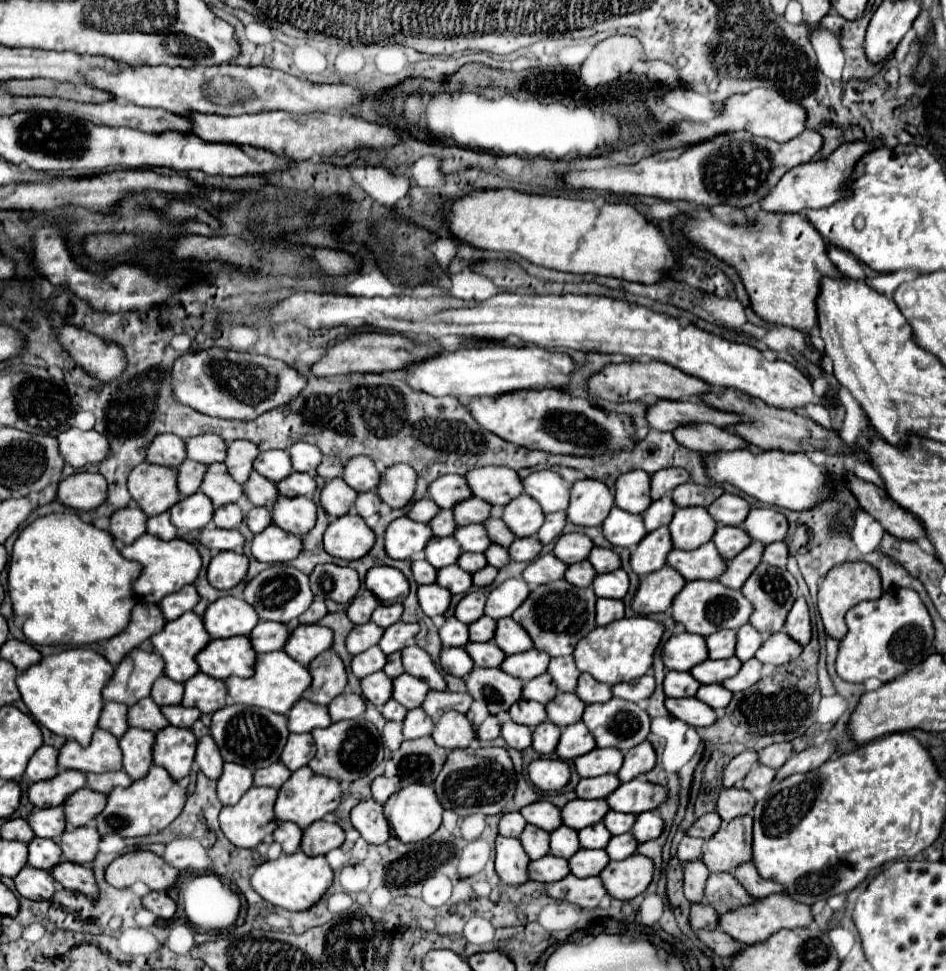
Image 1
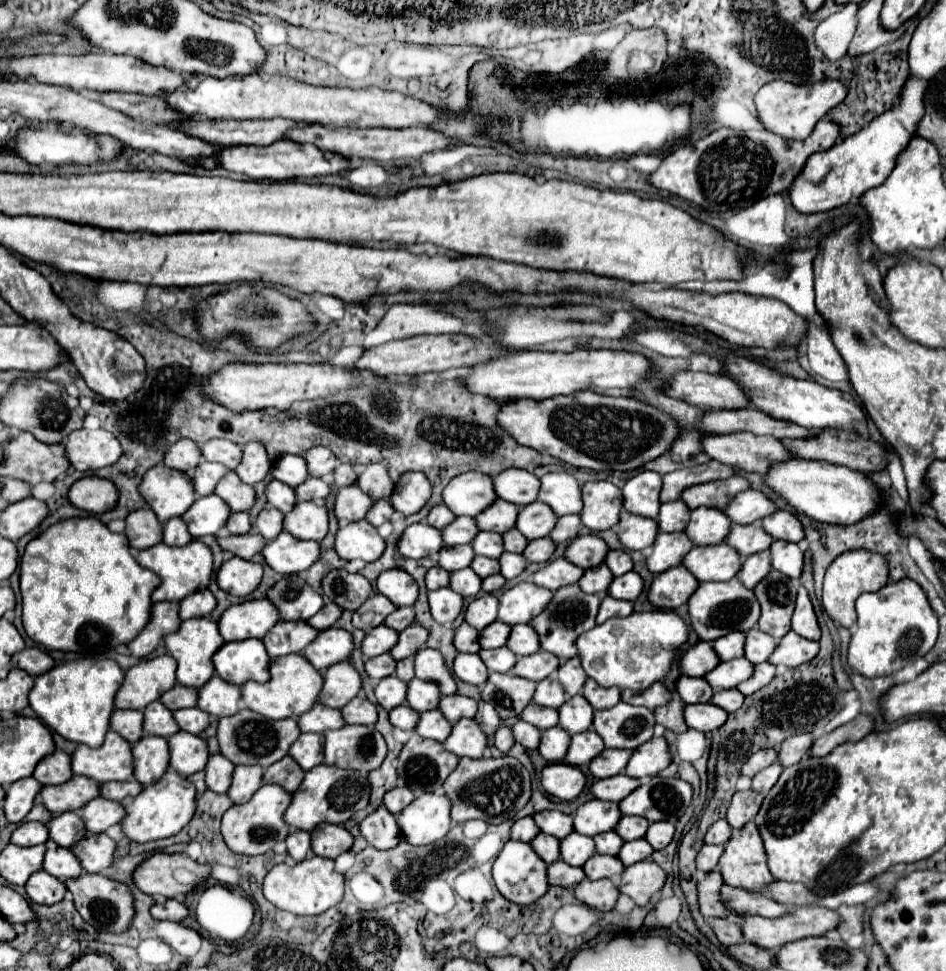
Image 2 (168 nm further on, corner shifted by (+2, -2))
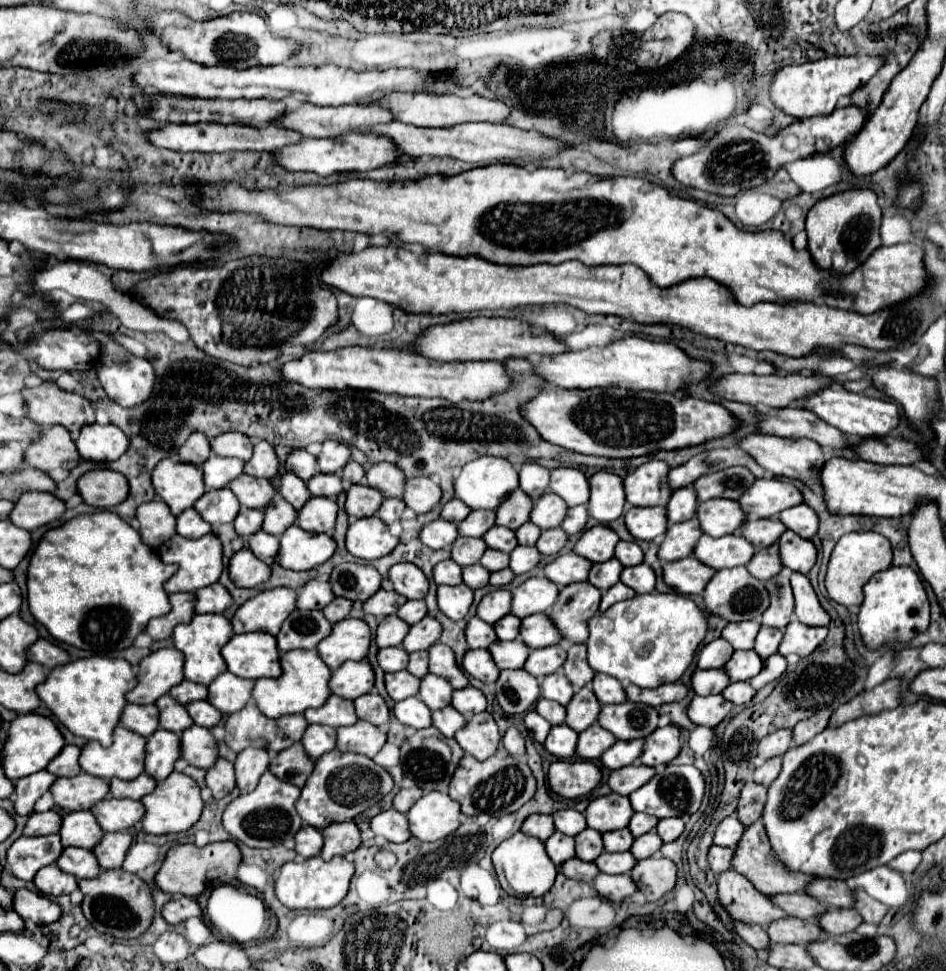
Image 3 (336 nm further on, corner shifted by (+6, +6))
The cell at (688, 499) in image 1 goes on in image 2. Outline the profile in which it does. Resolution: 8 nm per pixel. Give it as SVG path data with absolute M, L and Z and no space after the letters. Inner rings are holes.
M733 476L733 478L727 478L727 480L691 486L689 490L685 490L685 494L681 494L681 500L691 510L695 510L699 506L723 510L739 492L743 492L747 488L749 488L749 482L743 476Z

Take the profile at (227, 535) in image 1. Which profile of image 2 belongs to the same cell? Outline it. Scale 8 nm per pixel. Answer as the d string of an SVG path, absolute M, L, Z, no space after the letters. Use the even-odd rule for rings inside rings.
M243 534L243 536L227 536L227 538L219 538L219 544L223 550L233 552L235 556L241 556L245 560L253 560L255 556L259 556L265 548L265 538L261 534Z

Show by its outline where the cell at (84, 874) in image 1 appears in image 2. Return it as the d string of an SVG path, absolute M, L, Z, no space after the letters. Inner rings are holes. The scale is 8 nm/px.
M85 874L77 880L69 880L67 890L73 894L75 908L81 914L81 918L85 922L89 922L95 930L113 932L113 934L121 934L121 932L129 930L131 920L135 916L133 894L131 894L129 886L125 886L121 882L115 882L115 880L111 880L103 874Z

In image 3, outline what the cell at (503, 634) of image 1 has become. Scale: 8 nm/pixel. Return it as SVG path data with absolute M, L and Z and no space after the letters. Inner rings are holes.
M531 614L521 620L521 634L519 638L529 648L545 648L551 644L559 644L561 636L555 630L553 622L545 614Z

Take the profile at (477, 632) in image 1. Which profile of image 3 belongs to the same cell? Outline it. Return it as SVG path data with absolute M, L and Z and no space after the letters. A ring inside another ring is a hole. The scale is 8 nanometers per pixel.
M513 614L497 620L493 624L497 640L515 640L519 636L519 624L521 624L521 620L517 616L513 616Z

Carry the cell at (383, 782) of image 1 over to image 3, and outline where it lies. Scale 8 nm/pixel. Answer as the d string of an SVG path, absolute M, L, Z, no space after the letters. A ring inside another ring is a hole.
M413 786L413 788L401 788L397 794L395 794L395 798L393 798L393 808L397 810L397 812L407 812L413 804L415 804L415 800L419 800L421 798L421 790L417 788L417 786Z

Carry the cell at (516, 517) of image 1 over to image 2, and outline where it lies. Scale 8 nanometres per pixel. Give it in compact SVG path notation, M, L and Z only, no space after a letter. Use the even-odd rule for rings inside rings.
M533 502L521 506L521 514L517 518L517 530L525 534L525 538L535 540L549 536L555 524L557 524L557 514L545 502Z

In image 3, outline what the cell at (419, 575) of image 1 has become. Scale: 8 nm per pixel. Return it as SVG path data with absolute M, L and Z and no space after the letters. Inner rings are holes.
M443 560L433 568L433 580L437 584L461 584L461 566L451 562L451 560Z

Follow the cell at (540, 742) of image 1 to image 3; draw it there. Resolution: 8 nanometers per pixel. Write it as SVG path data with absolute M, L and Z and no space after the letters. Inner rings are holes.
M557 724L551 728L549 738L545 740L545 750L557 758L571 758L575 754L577 732L571 730L567 724Z

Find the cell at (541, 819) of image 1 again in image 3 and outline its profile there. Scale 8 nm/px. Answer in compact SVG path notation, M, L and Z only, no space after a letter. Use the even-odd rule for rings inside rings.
M557 810L551 814L553 816L553 822L555 822L555 828L567 836L575 836L579 834L581 830L587 828L585 824L585 816L577 810Z

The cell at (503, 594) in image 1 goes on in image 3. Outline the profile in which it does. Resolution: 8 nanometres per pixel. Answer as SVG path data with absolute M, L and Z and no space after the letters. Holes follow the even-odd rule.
M527 578L513 590L511 614L517 618L525 618L535 612L547 612L557 600L559 586L549 582L547 578Z

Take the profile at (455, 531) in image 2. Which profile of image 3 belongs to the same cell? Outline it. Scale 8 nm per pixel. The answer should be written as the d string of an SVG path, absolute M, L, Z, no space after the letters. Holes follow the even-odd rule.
M471 510L465 522L459 522L461 536L483 536L495 524L495 510Z

